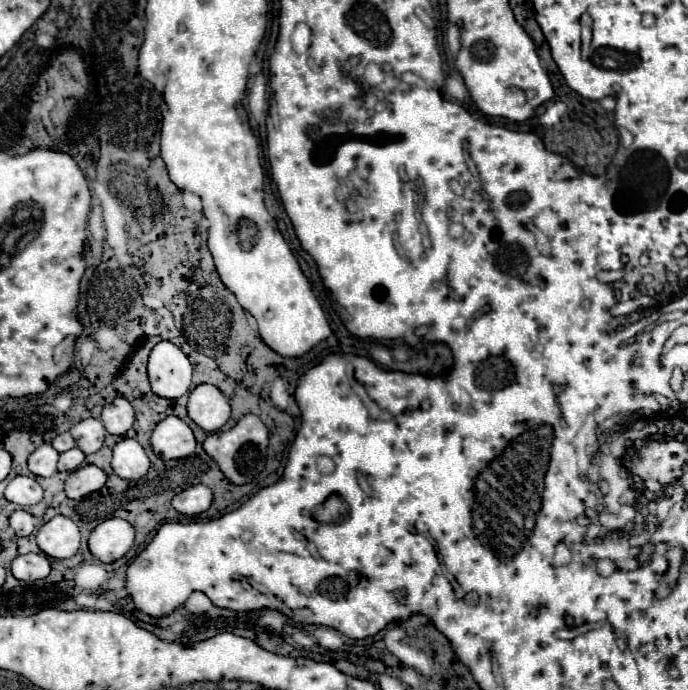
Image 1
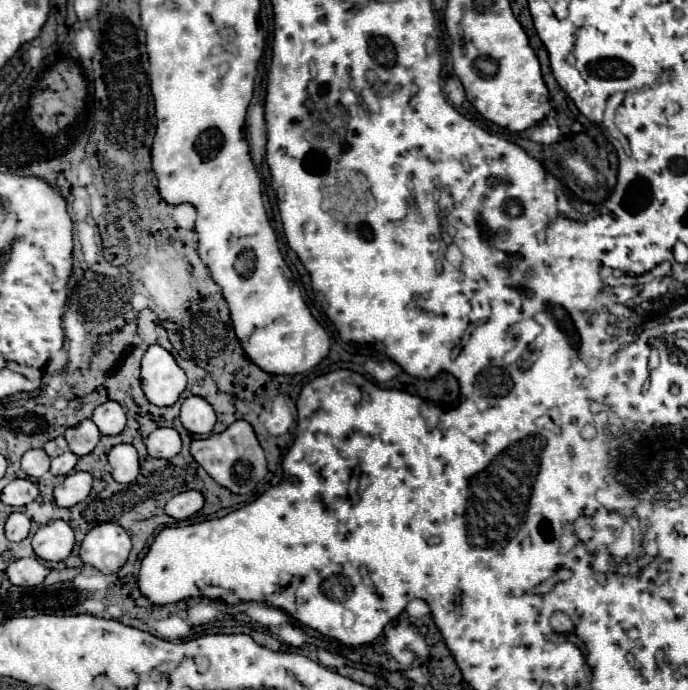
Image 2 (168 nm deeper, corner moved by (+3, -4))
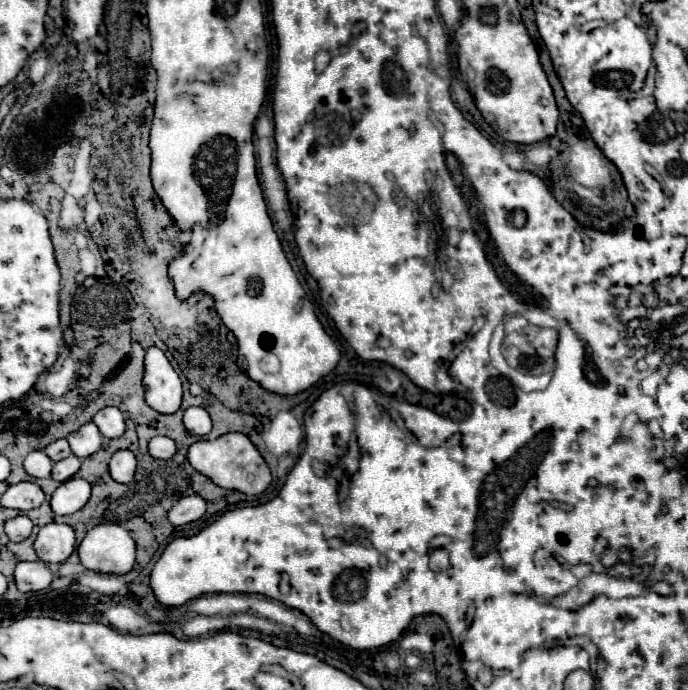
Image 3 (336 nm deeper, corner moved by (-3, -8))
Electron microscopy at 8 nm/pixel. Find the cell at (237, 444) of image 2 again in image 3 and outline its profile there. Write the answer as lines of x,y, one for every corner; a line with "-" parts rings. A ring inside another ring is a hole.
231,432
211,442
195,442
187,452
187,460
197,472
205,474
211,482
215,482
221,488
239,490
245,494
261,494
271,484
271,470
267,468
263,456
253,446
253,442
241,432

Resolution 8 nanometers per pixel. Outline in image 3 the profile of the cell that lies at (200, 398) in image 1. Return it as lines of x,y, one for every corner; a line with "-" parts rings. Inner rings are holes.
191,406
183,414
183,424
191,436
205,436
211,432
211,418
205,408

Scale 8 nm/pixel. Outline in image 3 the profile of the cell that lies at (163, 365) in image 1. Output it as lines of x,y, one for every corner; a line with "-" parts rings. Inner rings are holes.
149,348
145,354
145,402
159,414
175,414
181,406
181,378
159,348

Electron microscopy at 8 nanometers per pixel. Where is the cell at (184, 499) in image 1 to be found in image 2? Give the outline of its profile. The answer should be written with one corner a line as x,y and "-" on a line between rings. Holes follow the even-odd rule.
185,490
177,496
173,496
165,504
165,512
175,520
185,520
185,518
191,518
193,514
197,514
203,508
203,504
205,504
205,500
203,500
201,492

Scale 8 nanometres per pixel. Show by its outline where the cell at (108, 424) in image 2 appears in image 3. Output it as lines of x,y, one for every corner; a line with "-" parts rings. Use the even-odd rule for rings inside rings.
103,408
95,414
93,422
105,438
119,438
125,432
125,416
119,408

